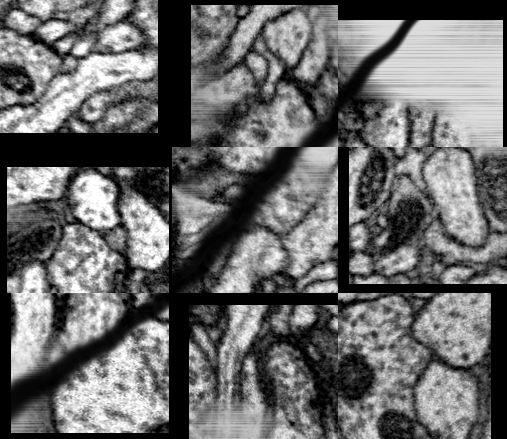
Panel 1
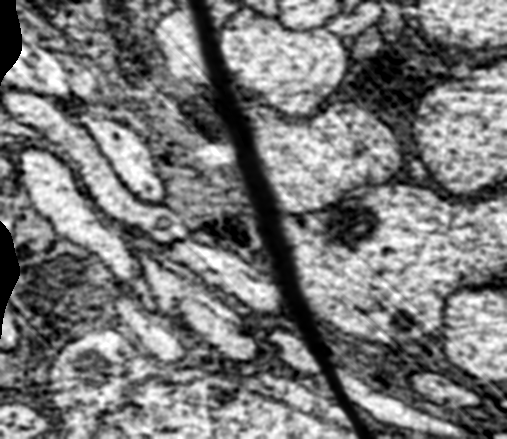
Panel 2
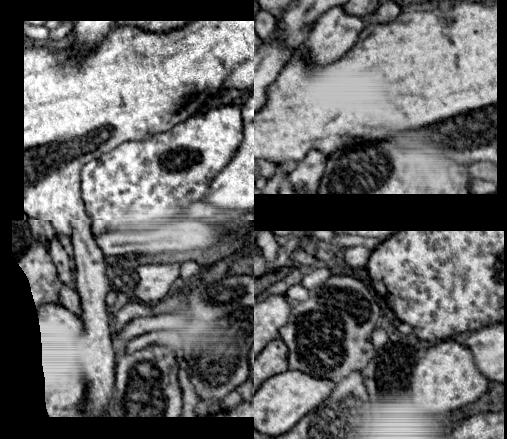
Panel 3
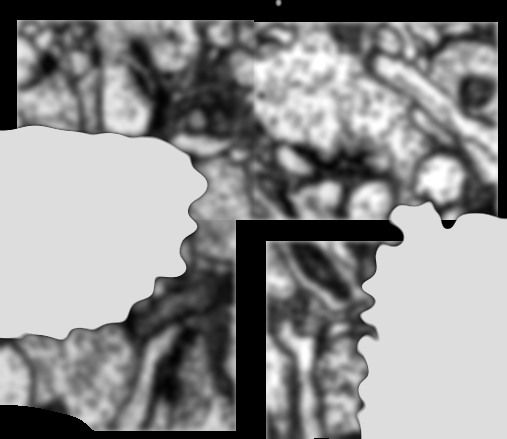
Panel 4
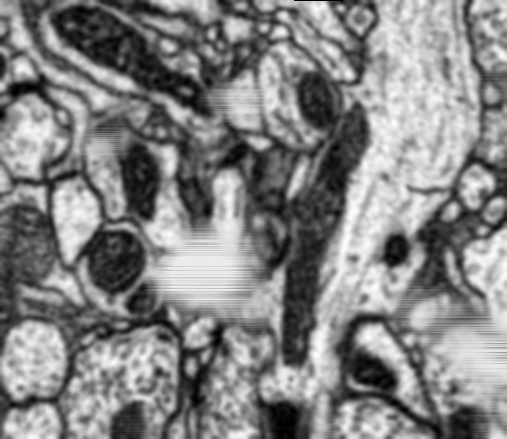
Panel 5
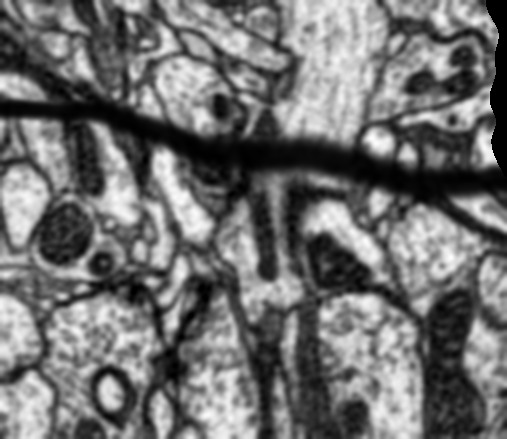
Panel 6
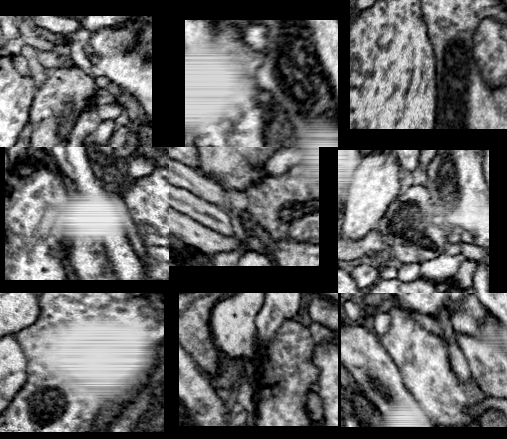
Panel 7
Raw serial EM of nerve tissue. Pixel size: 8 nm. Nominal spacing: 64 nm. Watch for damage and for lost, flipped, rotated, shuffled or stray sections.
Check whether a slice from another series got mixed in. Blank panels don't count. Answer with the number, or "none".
2

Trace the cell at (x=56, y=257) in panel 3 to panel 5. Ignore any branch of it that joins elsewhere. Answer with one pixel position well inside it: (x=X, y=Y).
(x=336, y=64)

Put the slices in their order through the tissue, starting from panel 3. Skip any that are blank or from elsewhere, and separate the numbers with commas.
3, 5, 6, 7, 1, 4

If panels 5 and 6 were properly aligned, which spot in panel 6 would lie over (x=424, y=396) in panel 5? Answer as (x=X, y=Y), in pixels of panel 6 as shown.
(x=403, y=286)

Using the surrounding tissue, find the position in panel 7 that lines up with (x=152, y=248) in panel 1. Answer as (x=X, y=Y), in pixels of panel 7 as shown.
(x=230, y=333)

